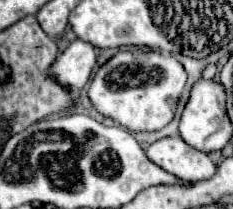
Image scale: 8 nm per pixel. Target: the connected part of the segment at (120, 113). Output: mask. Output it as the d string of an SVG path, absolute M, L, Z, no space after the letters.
M119 51L97 69L89 87L89 99L99 113L111 117L129 131L157 131L175 117L185 83L187 73L173 57L169 61L155 51Z

